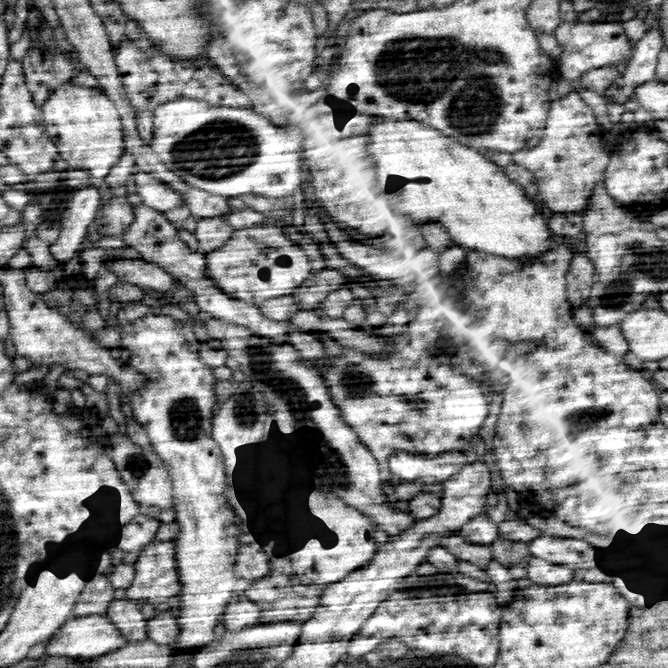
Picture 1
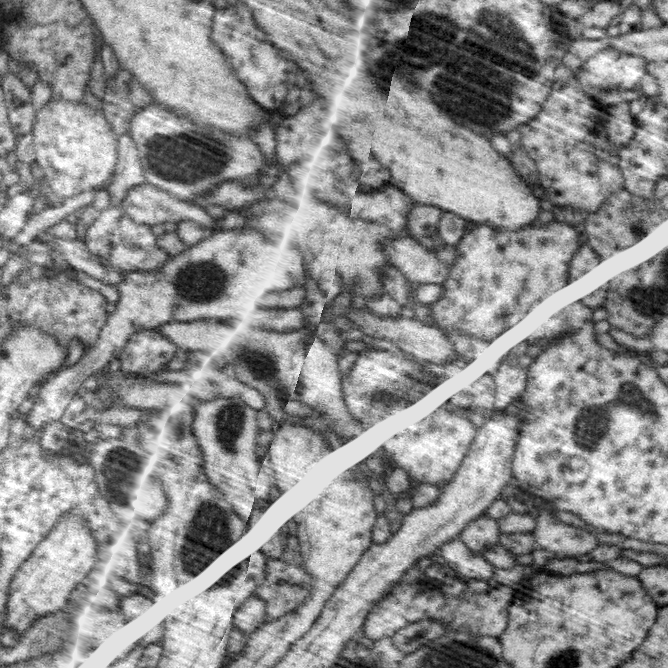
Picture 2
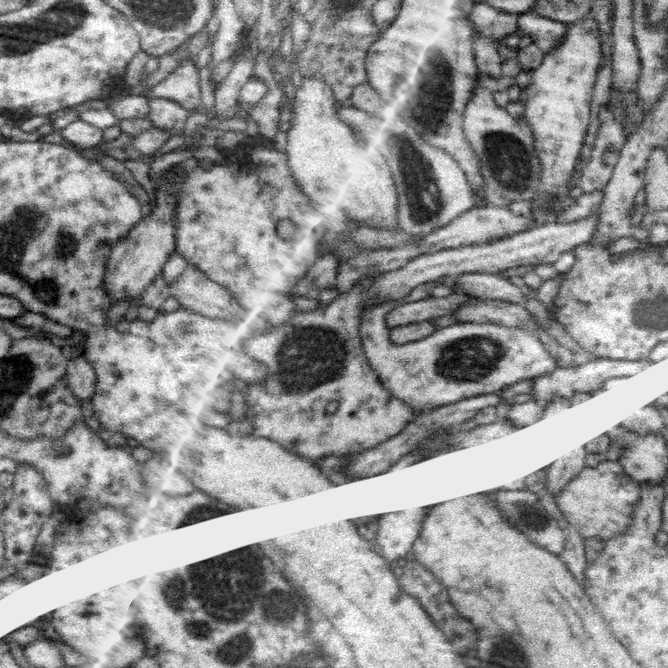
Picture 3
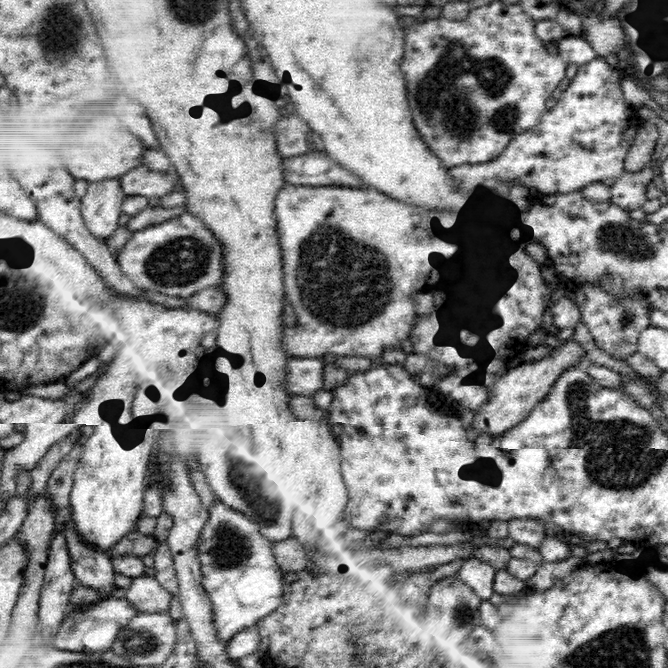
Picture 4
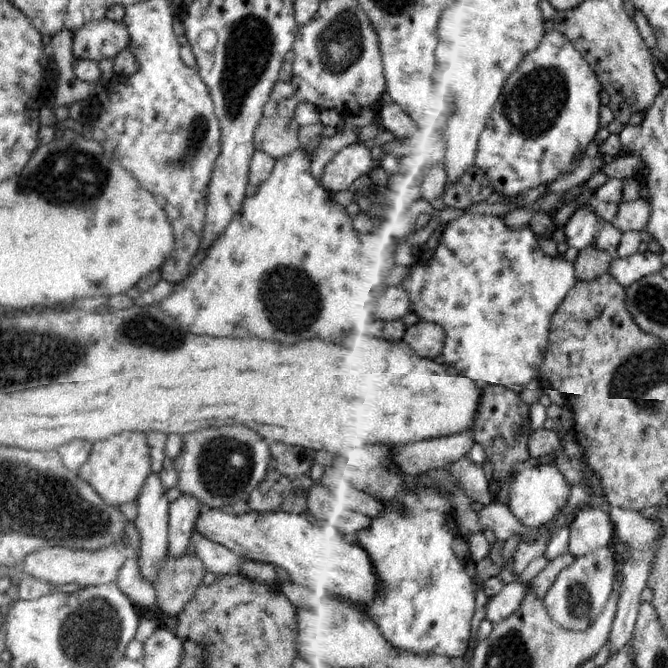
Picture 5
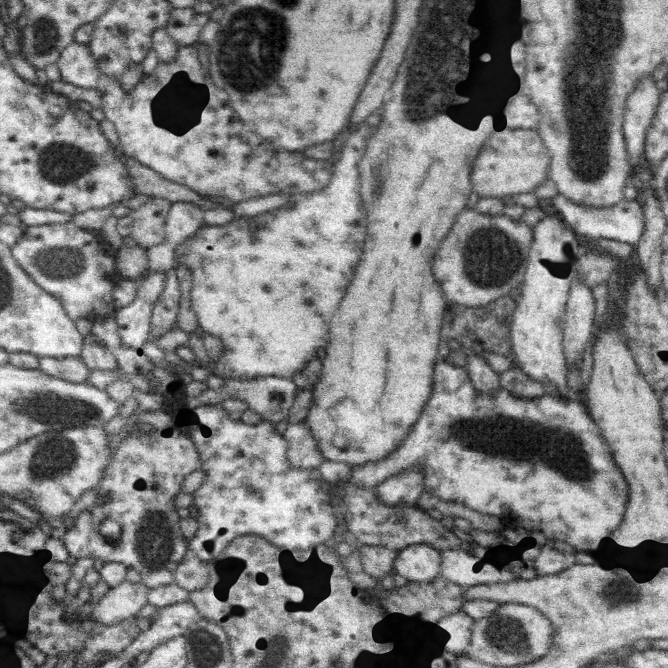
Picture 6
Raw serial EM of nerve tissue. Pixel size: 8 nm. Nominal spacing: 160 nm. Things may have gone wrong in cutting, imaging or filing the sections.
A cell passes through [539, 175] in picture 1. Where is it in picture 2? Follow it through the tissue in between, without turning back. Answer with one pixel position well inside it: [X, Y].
[577, 168]

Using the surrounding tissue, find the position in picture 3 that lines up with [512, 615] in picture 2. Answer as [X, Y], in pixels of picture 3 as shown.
[128, 59]

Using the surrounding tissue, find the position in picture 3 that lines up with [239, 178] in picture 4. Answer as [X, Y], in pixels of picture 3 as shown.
[426, 446]

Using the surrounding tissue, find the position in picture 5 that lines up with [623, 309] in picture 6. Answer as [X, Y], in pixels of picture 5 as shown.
[228, 609]

